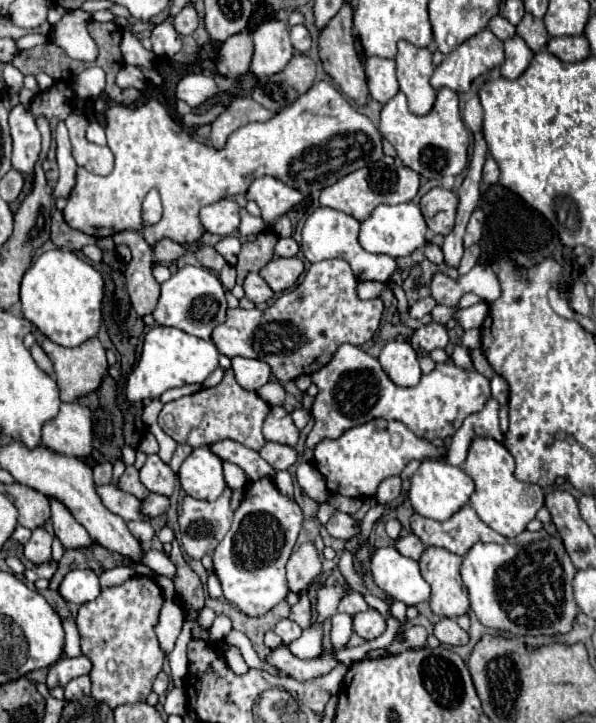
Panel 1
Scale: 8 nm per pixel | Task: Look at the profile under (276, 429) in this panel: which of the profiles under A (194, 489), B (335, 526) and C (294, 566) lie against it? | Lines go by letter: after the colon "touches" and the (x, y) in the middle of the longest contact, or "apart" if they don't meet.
A: apart
B: apart
C: apart

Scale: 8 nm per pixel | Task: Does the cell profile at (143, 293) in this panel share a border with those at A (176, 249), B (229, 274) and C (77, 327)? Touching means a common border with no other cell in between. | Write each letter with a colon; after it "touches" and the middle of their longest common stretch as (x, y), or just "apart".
A: touches (152, 254)
B: apart
C: apart

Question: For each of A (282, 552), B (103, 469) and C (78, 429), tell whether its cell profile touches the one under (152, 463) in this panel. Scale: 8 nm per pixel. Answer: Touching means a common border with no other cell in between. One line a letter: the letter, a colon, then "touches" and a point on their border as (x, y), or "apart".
A: apart
B: apart
C: apart

